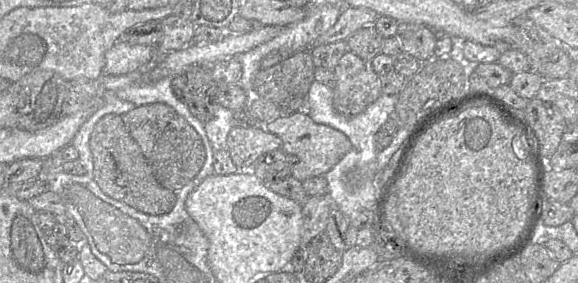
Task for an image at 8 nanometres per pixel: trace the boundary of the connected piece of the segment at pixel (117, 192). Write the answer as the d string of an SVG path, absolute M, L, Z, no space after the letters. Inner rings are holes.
M108 114L95 125L90 139L93 180L107 196L148 215L167 214L176 204L176 192L163 187L155 178L141 148L117 114Z

